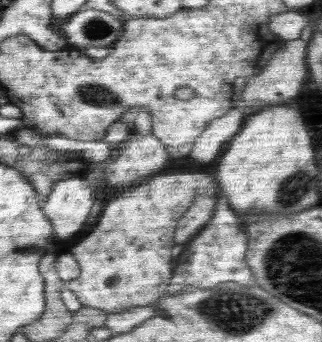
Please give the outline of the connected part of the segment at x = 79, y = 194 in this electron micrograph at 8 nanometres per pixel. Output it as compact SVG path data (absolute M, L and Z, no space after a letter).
M83 176L68 177L54 184L41 209L52 221L59 242L70 242L68 238L76 236L85 228L94 206L94 191Z

